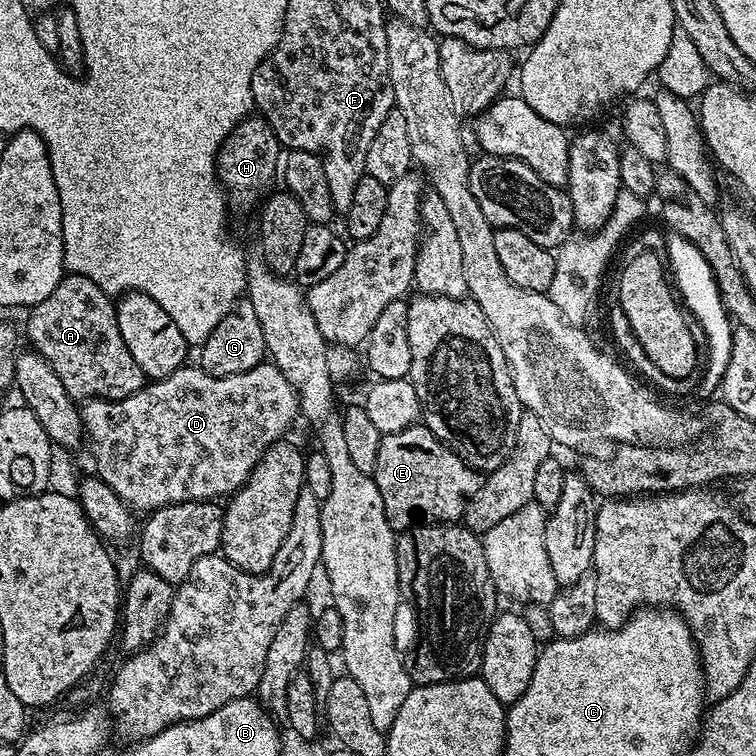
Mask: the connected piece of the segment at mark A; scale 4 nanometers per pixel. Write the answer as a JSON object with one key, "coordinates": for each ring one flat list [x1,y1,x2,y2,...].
{"coordinates":[[65,275,58,286,54,286,54,294,50,294,46,302,33,306,27,316,31,351,51,366,54,374,62,380,62,386,66,386,66,394,70,394,72,400,121,400,130,398,130,394,146,386,144,371,138,366,138,362,134,362,130,350,126,350,126,342,122,342,113,297,103,292,90,278]]}

